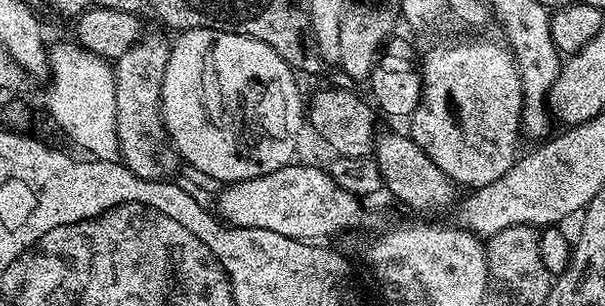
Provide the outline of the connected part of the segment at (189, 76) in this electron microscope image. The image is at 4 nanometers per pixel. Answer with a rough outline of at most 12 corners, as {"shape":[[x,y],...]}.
{"shape":[[171,42],[160,92],[183,164],[219,183],[293,160],[306,101],[266,43]]}

